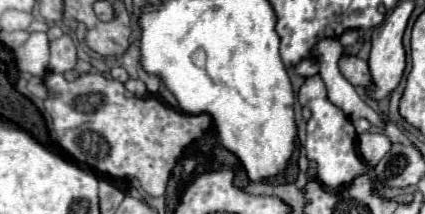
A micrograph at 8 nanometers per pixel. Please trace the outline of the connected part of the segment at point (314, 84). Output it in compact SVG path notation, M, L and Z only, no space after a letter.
M308 76L298 92L298 100L302 106L308 106L312 112L312 118L308 120L308 132L306 132L306 156L308 160L314 160L318 164L318 180L328 188L338 188L342 184L348 184L358 174L366 172L366 164L356 154L356 132L352 122L344 116L344 112L334 106L328 100L328 90L320 78Z

